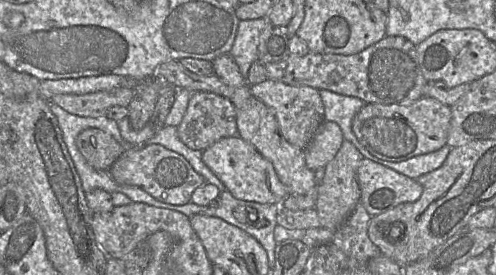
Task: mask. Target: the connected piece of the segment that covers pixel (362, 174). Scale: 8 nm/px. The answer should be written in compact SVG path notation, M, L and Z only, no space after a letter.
M365 158L362 159L357 169L357 180L360 186L360 202L371 217L388 211L401 203L414 202L422 194L422 186L416 179Z

